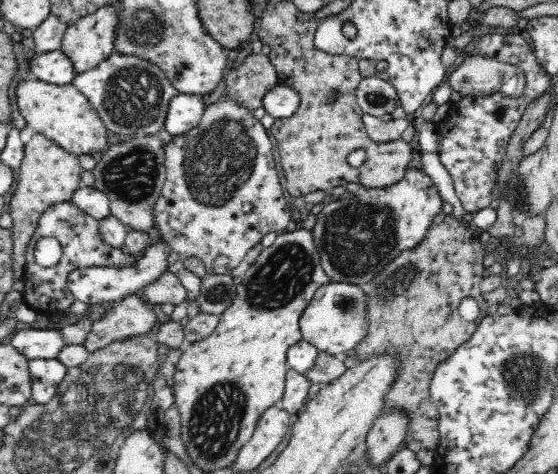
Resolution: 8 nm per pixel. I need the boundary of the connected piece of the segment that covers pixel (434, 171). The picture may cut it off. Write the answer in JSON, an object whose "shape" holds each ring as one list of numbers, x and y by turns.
{"shape":[[421,151,421,169,429,174,437,188,443,202,449,204,449,215,455,220,462,221,463,215,466,213,462,203,456,195,453,180,446,167,441,163,437,153,431,151]]}

